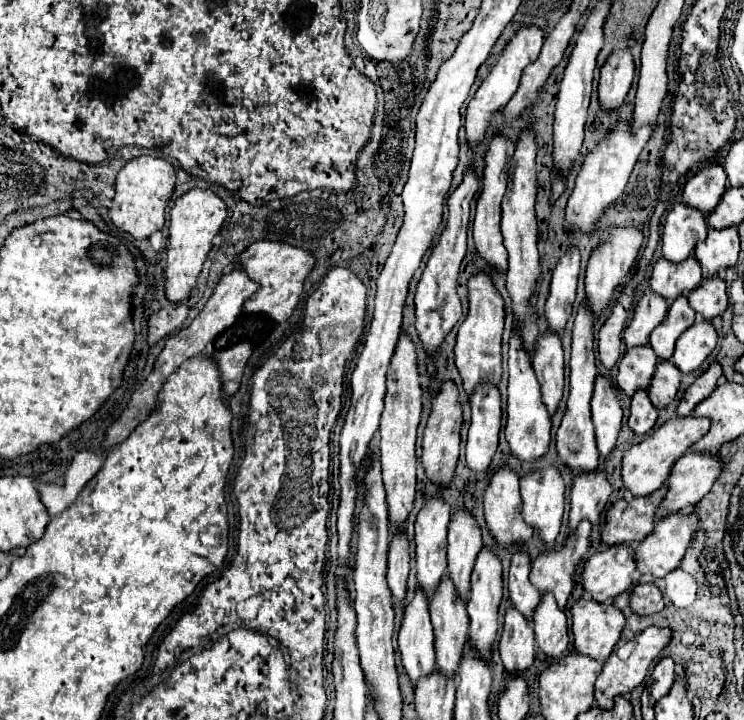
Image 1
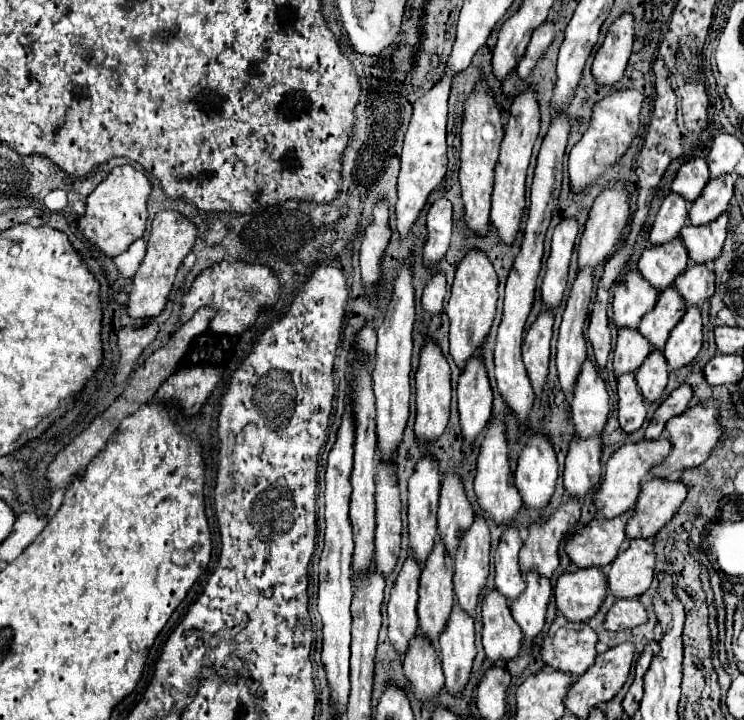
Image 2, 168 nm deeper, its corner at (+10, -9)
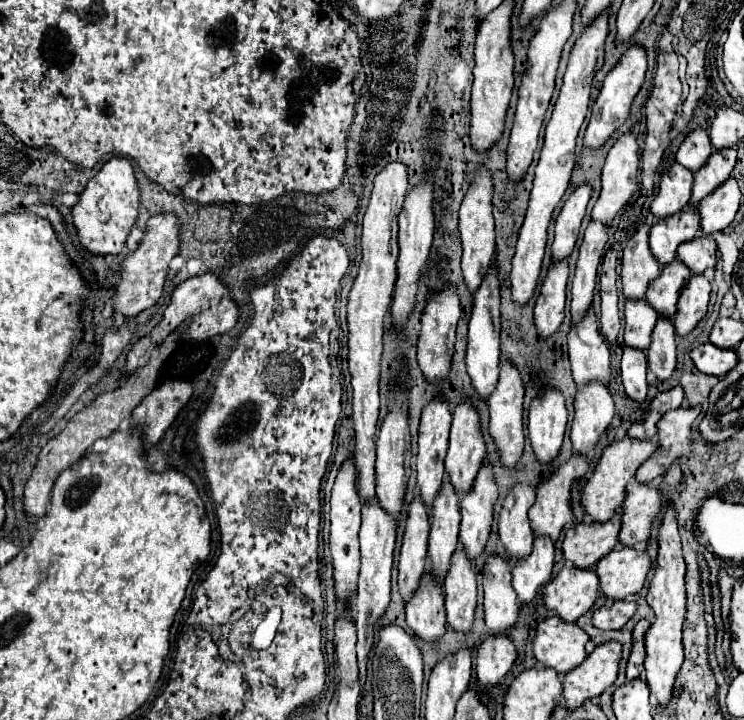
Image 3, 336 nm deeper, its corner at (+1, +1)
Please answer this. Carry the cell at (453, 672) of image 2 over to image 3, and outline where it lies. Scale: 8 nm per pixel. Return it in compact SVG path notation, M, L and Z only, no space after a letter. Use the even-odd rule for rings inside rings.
M462 547L456 549L454 557L450 559L450 573L446 575L444 581L444 595L446 595L448 623L456 631L466 633L474 621L476 573Z

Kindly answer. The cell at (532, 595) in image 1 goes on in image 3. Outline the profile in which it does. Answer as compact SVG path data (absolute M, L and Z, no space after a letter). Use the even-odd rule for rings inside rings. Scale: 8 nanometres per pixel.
M516 483L504 499L502 511L498 513L498 535L512 559L522 559L532 551L534 533L530 529L528 509L536 495L530 485Z

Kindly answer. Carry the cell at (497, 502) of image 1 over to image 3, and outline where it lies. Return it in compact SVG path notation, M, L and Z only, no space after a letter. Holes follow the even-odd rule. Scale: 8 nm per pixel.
M500 357L500 377L494 393L488 397L490 405L490 435L494 437L500 453L502 463L506 467L516 467L524 447L524 431L522 431L522 401L524 401L524 383L520 371L510 363L510 359Z

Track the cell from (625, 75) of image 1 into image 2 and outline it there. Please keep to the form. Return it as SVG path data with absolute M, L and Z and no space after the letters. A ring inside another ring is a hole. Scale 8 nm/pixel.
M621 15L611 27L593 61L597 85L615 85L623 79L633 45L633 15Z

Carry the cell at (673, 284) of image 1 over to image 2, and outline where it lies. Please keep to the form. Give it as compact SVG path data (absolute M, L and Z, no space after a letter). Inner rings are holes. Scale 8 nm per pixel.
M675 239L661 247L645 249L639 259L639 273L651 287L665 291L665 287L675 283L677 275L685 273L687 259L689 257L681 239Z

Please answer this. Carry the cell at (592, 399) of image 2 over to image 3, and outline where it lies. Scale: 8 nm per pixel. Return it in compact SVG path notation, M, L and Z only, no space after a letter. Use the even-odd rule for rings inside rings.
M590 307L586 311L586 317L582 317L582 321L572 321L570 333L568 333L568 355L570 355L576 385L586 385L590 381L602 381L604 385L608 385L608 379L610 379L610 349L608 349L602 333L600 333L596 315L594 315L594 307Z

